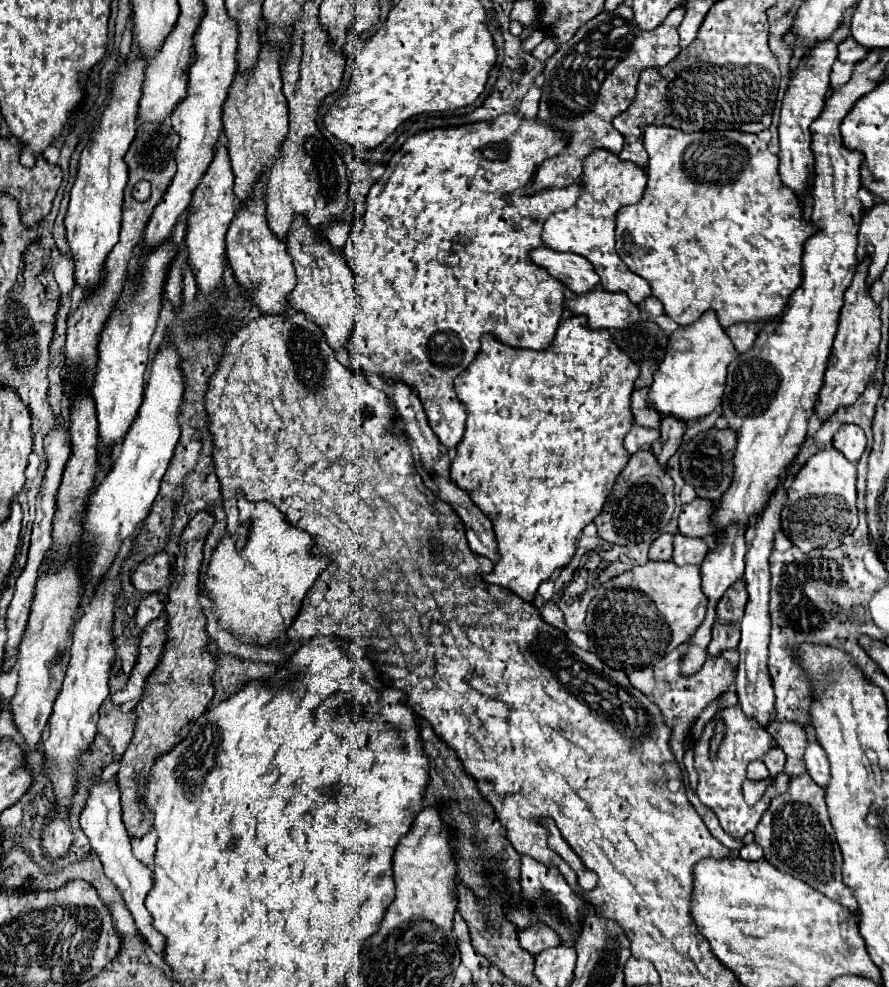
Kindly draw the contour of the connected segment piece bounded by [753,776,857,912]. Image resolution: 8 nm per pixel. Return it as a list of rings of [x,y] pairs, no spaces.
[[[809,776],[791,778],[789,792],[773,798],[769,810],[761,818],[761,824],[757,826],[757,832],[753,834],[755,842],[765,850],[765,860],[769,864],[793,878],[807,882],[831,900],[841,902],[849,910],[857,912],[857,900],[841,876],[841,848],[835,840],[835,830],[827,814],[825,790],[813,784]]]

